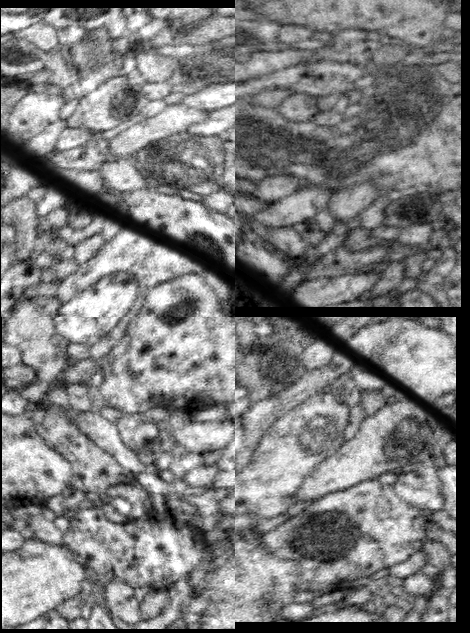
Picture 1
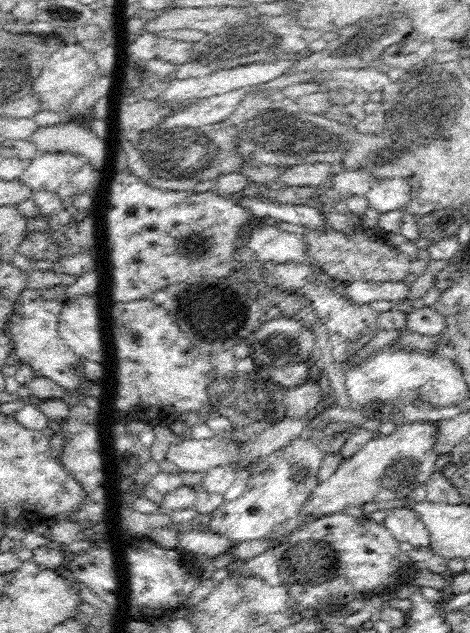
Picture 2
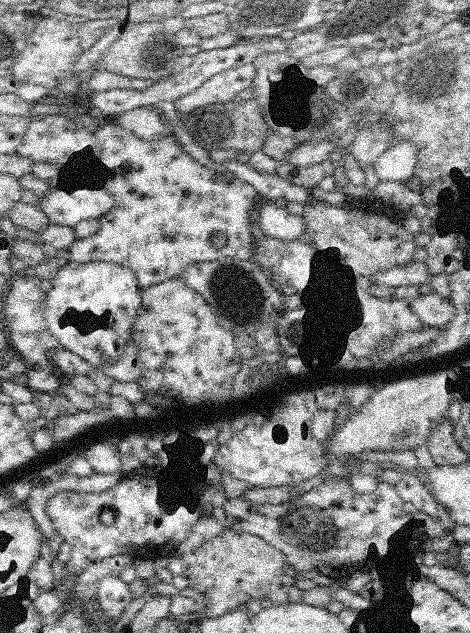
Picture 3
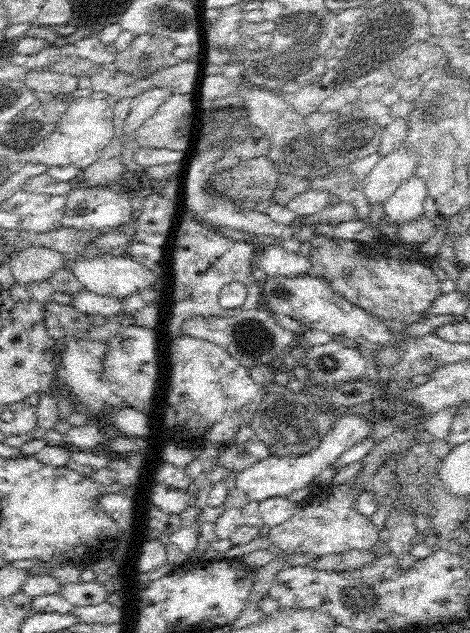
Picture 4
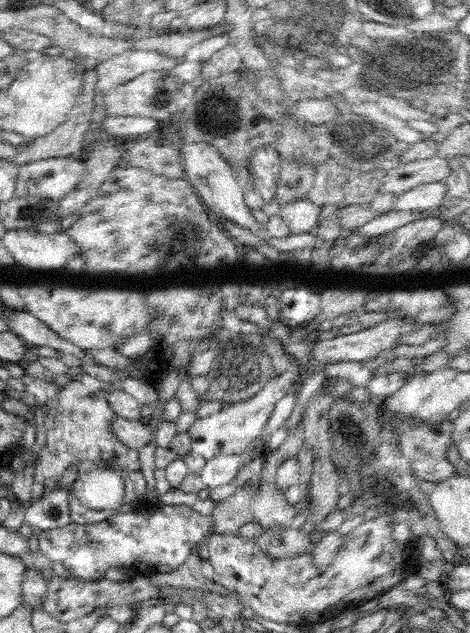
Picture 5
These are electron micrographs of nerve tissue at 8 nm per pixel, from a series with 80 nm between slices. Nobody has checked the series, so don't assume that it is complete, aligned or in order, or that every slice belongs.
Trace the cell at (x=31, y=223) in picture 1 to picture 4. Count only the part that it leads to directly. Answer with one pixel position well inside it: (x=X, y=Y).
(x=33, y=265)

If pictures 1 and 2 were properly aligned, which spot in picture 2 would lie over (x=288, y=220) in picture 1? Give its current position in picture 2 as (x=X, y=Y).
(x=324, y=203)

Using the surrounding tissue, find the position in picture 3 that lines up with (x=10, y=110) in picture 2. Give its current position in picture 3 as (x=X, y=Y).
(x=0, y=82)

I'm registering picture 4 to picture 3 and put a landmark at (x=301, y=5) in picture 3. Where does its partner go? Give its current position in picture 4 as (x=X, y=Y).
(x=307, y=58)

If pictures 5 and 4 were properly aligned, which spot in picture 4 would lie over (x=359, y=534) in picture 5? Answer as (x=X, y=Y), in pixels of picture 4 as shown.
(x=432, y=563)

